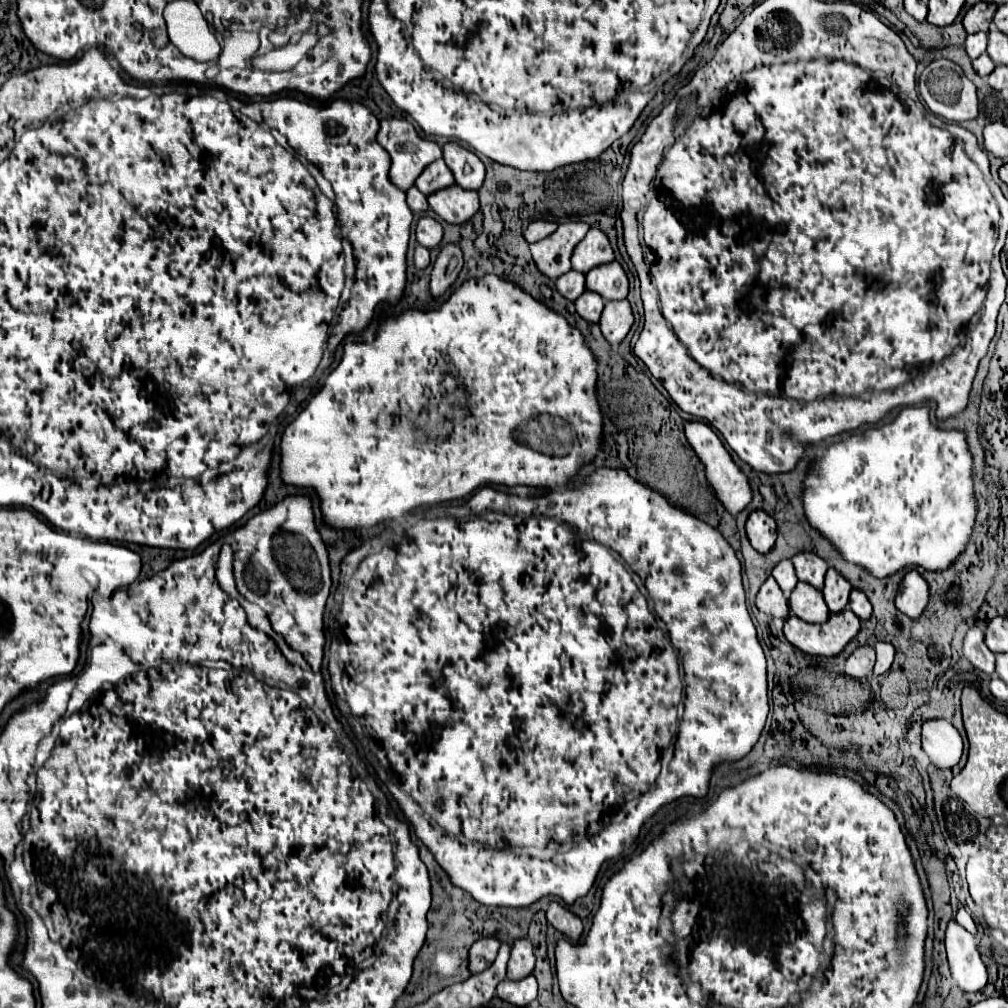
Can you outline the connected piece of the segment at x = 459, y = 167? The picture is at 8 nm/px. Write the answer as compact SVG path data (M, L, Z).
M448 141L442 147L442 157L446 161L446 165L450 167L450 171L456 177L456 183L464 189L472 189L478 191L484 183L484 163L478 159L478 155L470 149L464 149L462 145Z

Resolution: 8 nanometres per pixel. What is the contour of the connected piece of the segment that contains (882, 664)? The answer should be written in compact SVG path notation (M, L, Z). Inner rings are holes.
M876 641L876 665L874 665L874 675L882 675L890 669L892 659L894 659L894 645L888 641Z

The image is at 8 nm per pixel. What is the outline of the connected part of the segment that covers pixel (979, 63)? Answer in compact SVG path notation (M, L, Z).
M984 53L984 55L980 55L978 59L974 59L972 63L974 63L976 73L978 73L980 77L984 77L984 79L986 79L986 77L988 77L988 75L994 71L994 67L996 67L994 63L990 63L990 57L988 57L986 53Z

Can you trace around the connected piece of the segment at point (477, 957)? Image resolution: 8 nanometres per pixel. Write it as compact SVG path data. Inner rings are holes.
M494 935L478 939L470 949L470 971L474 973L484 971L496 959L498 947L500 947L500 941Z

